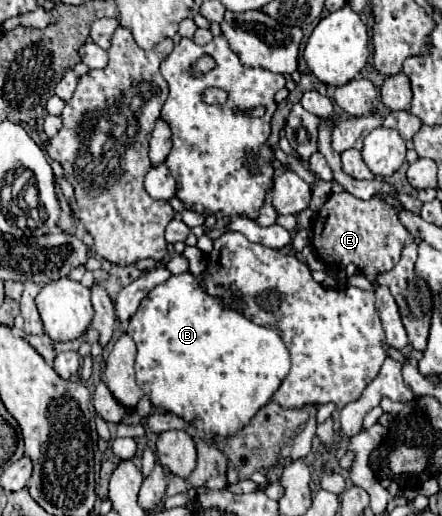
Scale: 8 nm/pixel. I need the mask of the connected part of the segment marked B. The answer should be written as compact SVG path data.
M184 271L172 275L168 281L156 285L140 303L130 319L128 331L138 347L136 355L136 383L156 409L164 409L182 417L194 427L196 435L204 441L214 437L232 437L262 409L290 371L290 353L272 327L256 325L240 311L226 307L220 297L208 295L200 281Z

